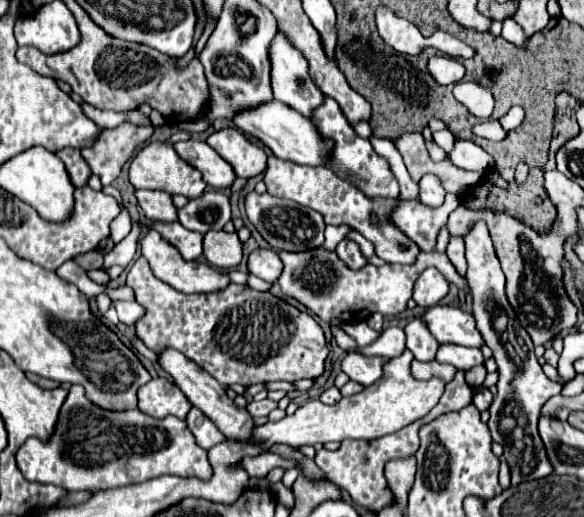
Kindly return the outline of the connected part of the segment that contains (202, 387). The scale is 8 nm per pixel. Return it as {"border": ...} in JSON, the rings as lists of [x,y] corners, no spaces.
{"border":[[[166,349],[158,355],[158,363],[160,367],[172,375],[174,383],[180,387],[180,391],[188,397],[188,401],[198,407],[200,411],[204,411],[224,435],[234,435],[234,439],[246,439],[246,435],[250,435],[250,427],[254,427],[252,417],[248,415],[248,411],[244,407],[238,407],[222,389],[222,385],[208,373],[202,371],[202,367],[198,367],[194,361],[186,359],[182,353],[178,353],[176,349]]]}

